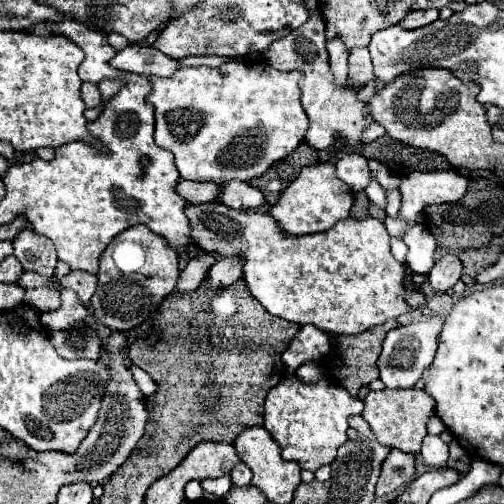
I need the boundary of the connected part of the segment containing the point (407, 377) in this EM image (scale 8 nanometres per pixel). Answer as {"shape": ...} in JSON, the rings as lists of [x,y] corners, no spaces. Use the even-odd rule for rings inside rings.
{"shape":[[[427,317],[423,321],[401,325],[397,329],[391,329],[383,341],[383,351],[379,355],[379,379],[385,383],[387,389],[411,389],[421,379],[423,371],[433,363],[435,349],[437,349],[437,337],[441,333],[443,319],[441,317]]]}

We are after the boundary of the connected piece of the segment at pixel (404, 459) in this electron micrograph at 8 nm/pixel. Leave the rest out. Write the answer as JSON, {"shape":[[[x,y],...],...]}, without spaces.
{"shape":[[[393,449],[389,453],[389,459],[385,459],[385,463],[381,467],[375,495],[377,497],[389,495],[389,493],[397,491],[399,487],[403,487],[405,483],[409,483],[413,477],[415,477],[415,455]]]}

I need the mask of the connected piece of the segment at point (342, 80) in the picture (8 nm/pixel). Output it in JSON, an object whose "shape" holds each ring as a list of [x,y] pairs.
{"shape":[[[331,39],[327,41],[327,51],[331,57],[331,71],[333,71],[335,83],[345,85],[347,83],[347,57],[349,57],[345,43],[341,43],[341,39]]]}

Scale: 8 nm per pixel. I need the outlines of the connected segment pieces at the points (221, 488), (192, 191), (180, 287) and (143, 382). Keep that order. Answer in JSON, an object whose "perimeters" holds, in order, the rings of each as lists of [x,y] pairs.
{"perimeters":[[[[217,477],[217,479],[205,479],[201,481],[201,487],[211,493],[211,495],[217,495],[217,497],[223,497],[229,489],[231,489],[231,479],[229,477]]],[[[179,181],[177,193],[193,205],[217,201],[221,193],[221,185],[217,183],[201,183],[201,181]]],[[[199,253],[195,259],[191,259],[187,263],[187,267],[181,271],[175,293],[191,293],[195,291],[201,281],[205,279],[205,273],[209,271],[209,267],[215,263],[215,255],[213,253]]],[[[131,365],[131,373],[133,373],[133,377],[135,377],[135,381],[137,381],[137,385],[139,385],[139,389],[141,389],[143,393],[153,393],[153,391],[157,391],[155,381],[153,381],[143,369]]]]}

